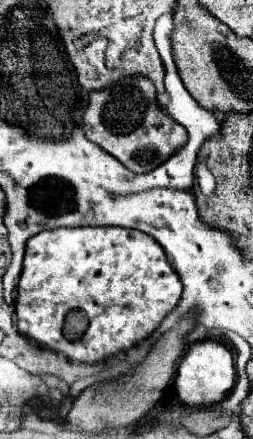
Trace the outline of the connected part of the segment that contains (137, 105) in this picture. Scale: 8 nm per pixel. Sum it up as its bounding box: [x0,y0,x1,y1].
[81,77,187,173]

